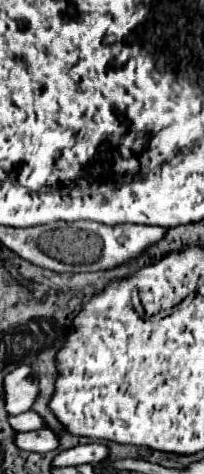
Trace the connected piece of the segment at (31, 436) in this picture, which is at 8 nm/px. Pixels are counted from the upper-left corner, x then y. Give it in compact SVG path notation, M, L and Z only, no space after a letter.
M52 428L20 432L16 434L16 446L30 452L50 452L60 446L60 436Z

